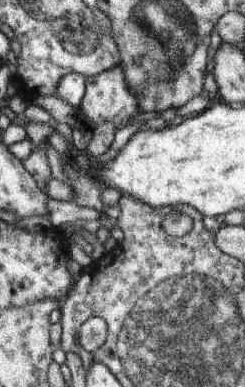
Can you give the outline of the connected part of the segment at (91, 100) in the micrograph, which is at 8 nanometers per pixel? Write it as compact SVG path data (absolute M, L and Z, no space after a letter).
M120 66L88 76L84 96L76 109L91 126L108 121L116 129L128 126L128 119L139 113L138 101L128 91Z

